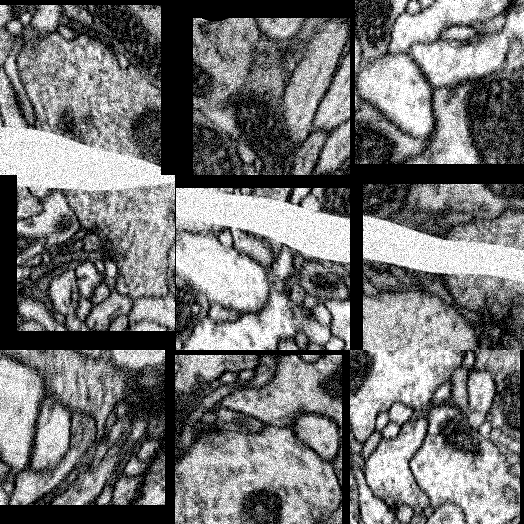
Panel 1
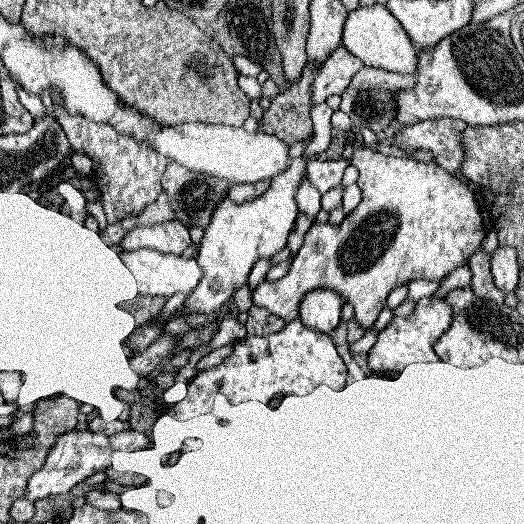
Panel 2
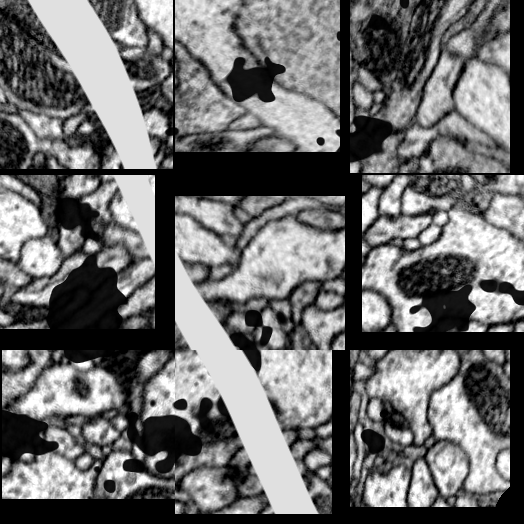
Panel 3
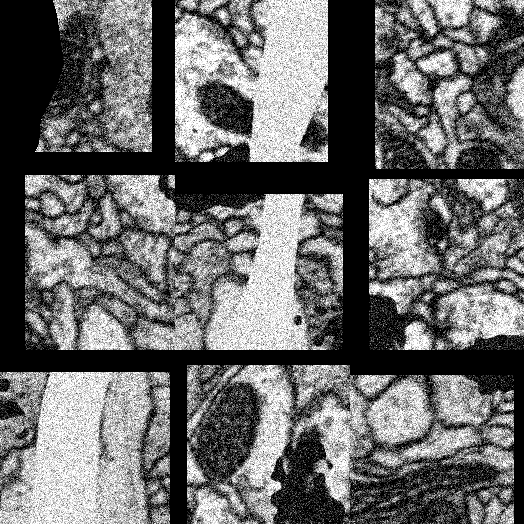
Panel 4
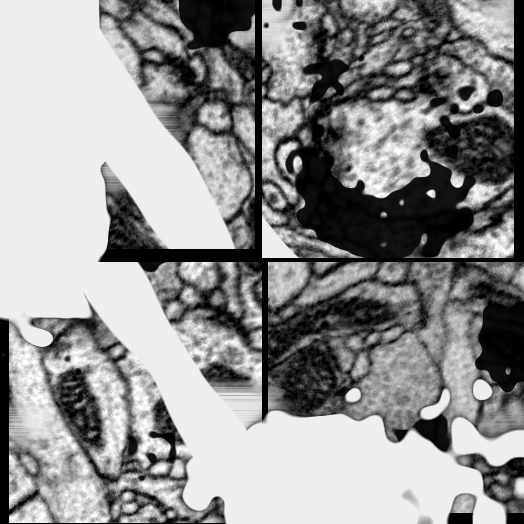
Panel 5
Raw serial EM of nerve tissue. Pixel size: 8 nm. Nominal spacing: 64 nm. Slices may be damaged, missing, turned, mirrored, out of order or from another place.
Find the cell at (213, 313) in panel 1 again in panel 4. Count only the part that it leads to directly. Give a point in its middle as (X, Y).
(314, 271)

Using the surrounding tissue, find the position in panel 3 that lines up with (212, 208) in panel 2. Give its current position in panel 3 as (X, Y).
(276, 209)

